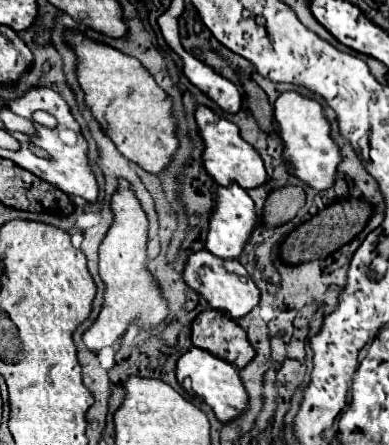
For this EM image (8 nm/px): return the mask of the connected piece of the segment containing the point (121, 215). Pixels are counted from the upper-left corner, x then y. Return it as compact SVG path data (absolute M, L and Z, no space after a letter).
M119 181L119 191L113 195L111 209L115 221L99 247L99 275L105 283L103 309L97 321L83 335L83 343L93 353L113 345L137 319L139 331L151 331L169 317L169 303L161 295L157 279L145 267L147 259L147 215L129 189L127 181Z

